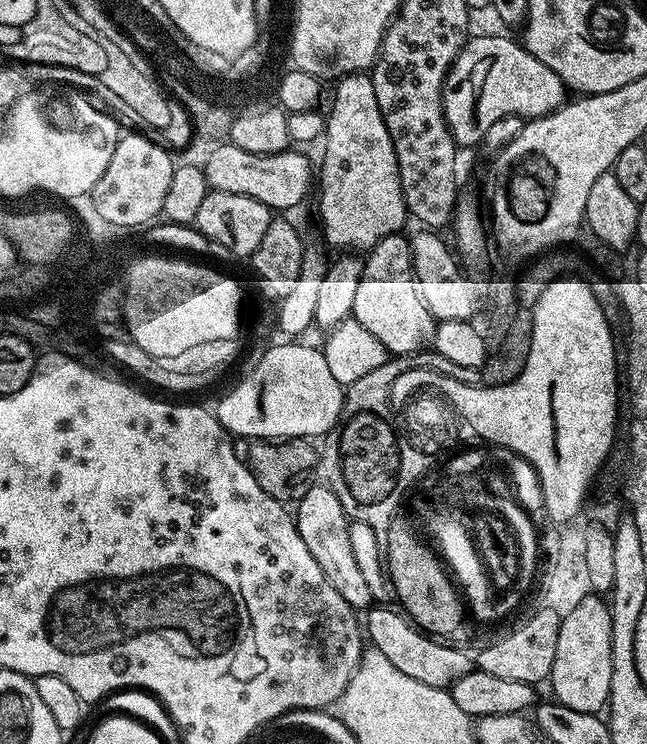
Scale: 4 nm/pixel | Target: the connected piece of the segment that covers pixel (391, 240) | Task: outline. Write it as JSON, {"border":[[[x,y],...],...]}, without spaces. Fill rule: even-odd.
{"border":[[[397,234],[382,238],[367,253],[362,270],[362,282],[354,297],[352,316],[393,357],[425,351],[431,345],[438,321],[432,317],[416,285],[412,269],[412,246],[407,235]]]}

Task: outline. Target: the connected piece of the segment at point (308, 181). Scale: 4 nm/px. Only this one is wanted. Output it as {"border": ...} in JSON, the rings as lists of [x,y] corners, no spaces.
{"border":[[[220,142],[215,145],[216,153],[209,158],[208,161],[203,161],[202,167],[204,170],[204,177],[208,180],[209,189],[215,190],[217,192],[225,192],[226,194],[246,194],[250,198],[254,198],[258,202],[262,202],[270,209],[279,210],[279,208],[296,208],[304,199],[308,196],[308,191],[313,191],[314,188],[314,164],[307,160],[300,152],[295,152],[295,150],[289,150],[287,152],[279,152],[278,154],[250,154],[250,150],[242,150],[236,144],[231,142]]]}

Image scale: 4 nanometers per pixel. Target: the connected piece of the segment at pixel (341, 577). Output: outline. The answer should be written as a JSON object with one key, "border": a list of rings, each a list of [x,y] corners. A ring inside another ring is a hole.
{"border":[[[319,482],[311,488],[305,487],[294,508],[294,519],[298,534],[302,534],[302,542],[306,542],[306,550],[314,554],[314,562],[326,574],[326,582],[350,602],[350,606],[357,610],[367,610],[373,607],[374,601],[370,594],[370,586],[364,581],[358,570],[358,561],[354,559],[354,549],[350,546],[350,530],[348,529],[350,517],[348,511],[338,502],[338,494],[328,487],[327,483]]]}

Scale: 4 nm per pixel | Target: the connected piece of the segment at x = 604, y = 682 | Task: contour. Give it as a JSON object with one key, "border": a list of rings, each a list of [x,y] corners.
{"border":[[[596,594],[582,598],[574,610],[562,616],[558,630],[558,650],[550,677],[555,703],[570,706],[570,710],[599,713],[608,703],[610,694],[610,610],[609,601]]]}

